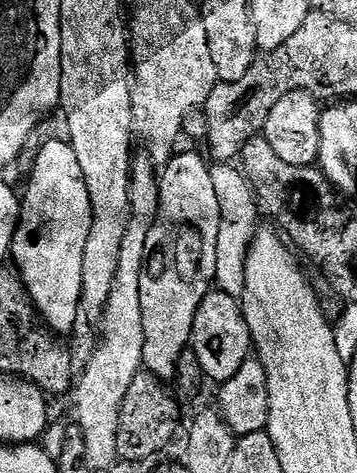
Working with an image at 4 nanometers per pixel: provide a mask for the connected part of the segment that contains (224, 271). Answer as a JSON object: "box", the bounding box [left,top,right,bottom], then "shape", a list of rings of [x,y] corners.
{"box":[211,163,259,297],"shape":[[[217,163],[211,170],[211,181],[215,184],[215,197],[219,197],[219,249],[217,250],[216,286],[228,295],[238,297],[245,294],[249,251],[253,248],[253,238],[257,236],[257,211],[259,200],[253,184],[245,176],[240,166]]]}

